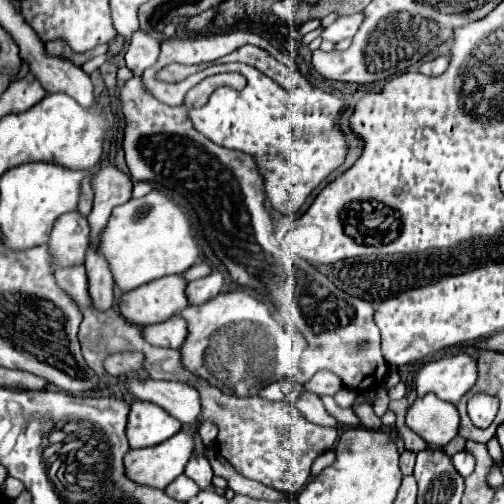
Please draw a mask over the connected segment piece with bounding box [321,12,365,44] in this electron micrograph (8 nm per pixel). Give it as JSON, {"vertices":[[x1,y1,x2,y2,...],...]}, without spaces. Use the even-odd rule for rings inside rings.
{"vertices":[[359,12,359,14,353,14,353,16,347,16,347,18,337,18,331,26,327,26,321,34,323,40,329,40,333,44,341,42,341,40,347,40,347,38,353,38,361,26,361,22,365,20,365,14]]}

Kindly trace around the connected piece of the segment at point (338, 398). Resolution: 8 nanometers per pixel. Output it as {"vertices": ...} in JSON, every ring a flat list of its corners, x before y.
{"vertices":[[341,388,333,398,335,398,335,402,339,404,339,406,343,406,343,408,351,408,353,406,353,396,357,396,351,388]]}

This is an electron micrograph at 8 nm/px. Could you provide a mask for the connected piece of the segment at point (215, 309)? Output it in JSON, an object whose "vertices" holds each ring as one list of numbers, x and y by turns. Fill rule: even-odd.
{"vertices":[[233,290,215,296,213,300,187,306,181,316,187,320,187,338,181,352,181,364,195,376,209,380,211,386,235,396,253,396,263,386,293,376,305,338,297,330,285,330,275,324,267,306,247,290]]}

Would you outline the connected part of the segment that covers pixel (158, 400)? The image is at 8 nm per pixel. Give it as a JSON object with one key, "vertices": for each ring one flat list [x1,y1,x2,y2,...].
{"vertices":[[127,378,125,388,135,398,161,406,165,412,169,412,179,422,197,426,197,416,201,414,201,404,199,404,197,390,191,388,189,384,163,382,163,380,153,380,153,378,147,378,147,380]]}

